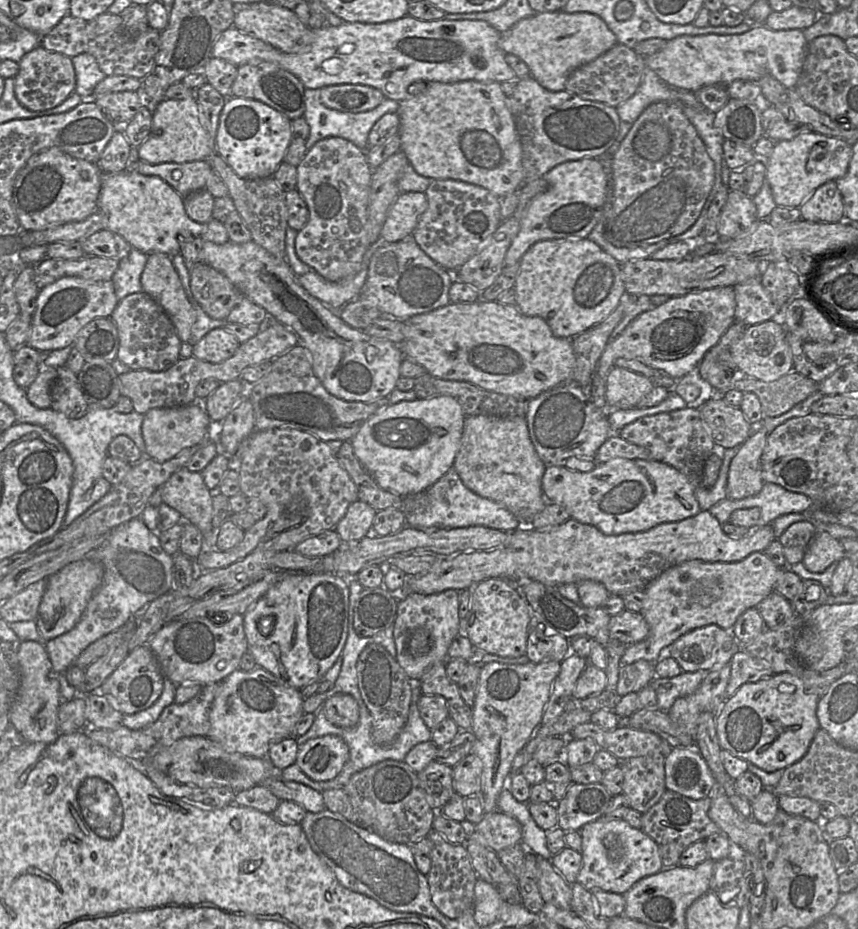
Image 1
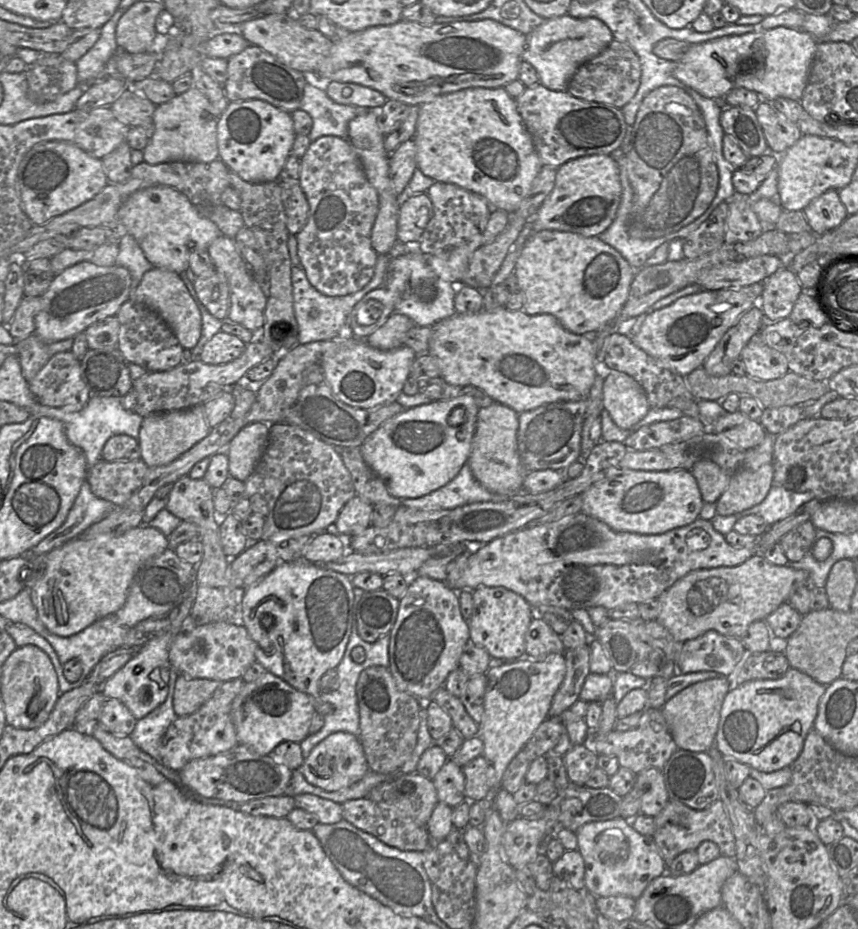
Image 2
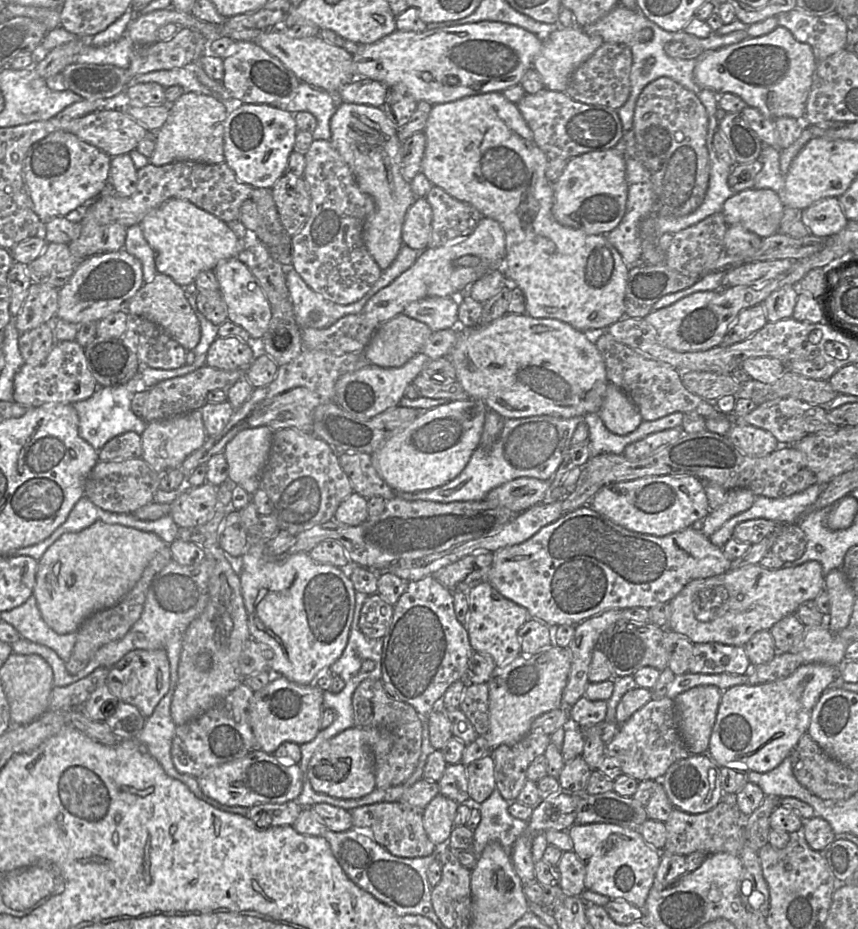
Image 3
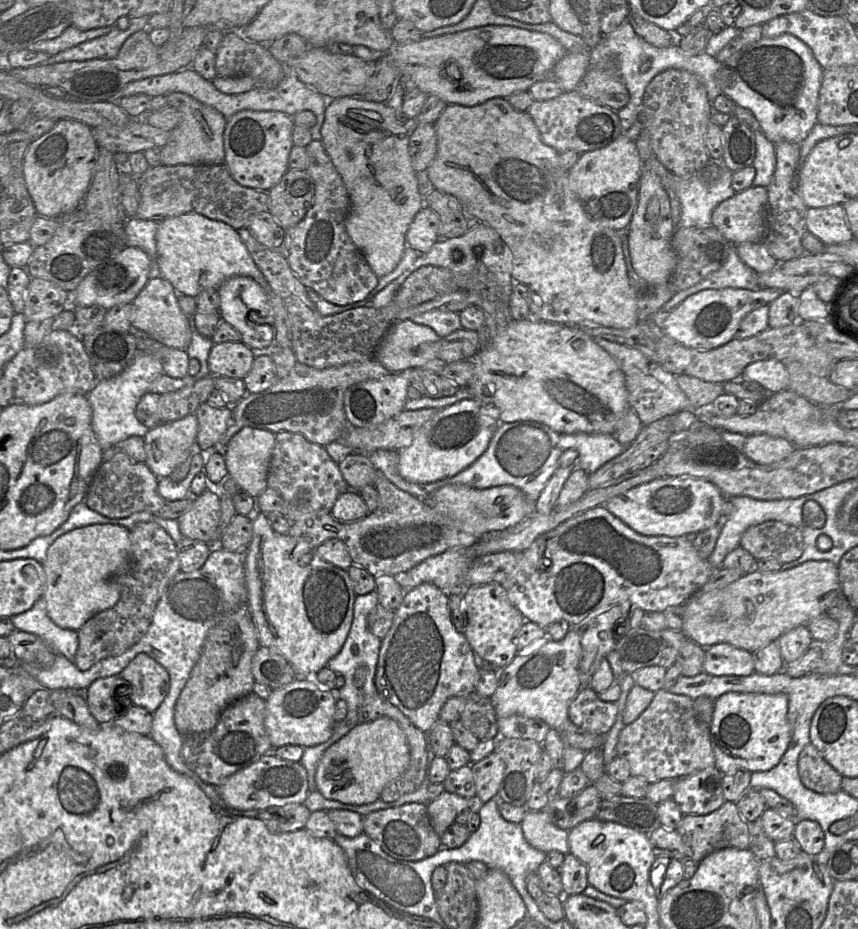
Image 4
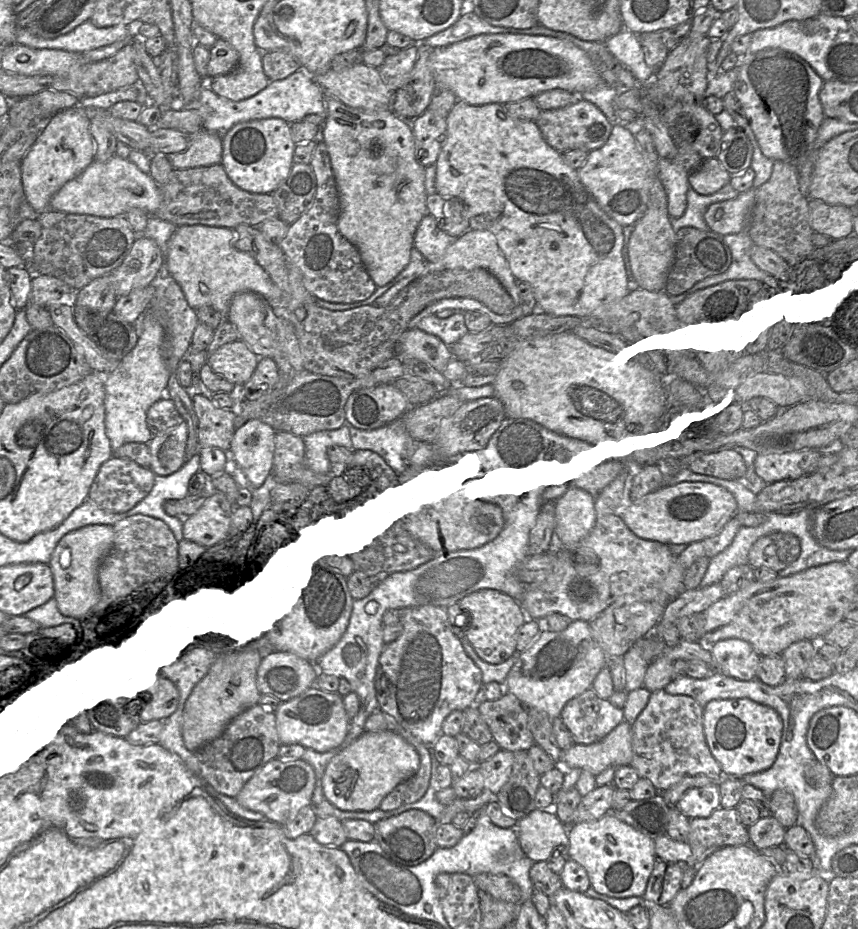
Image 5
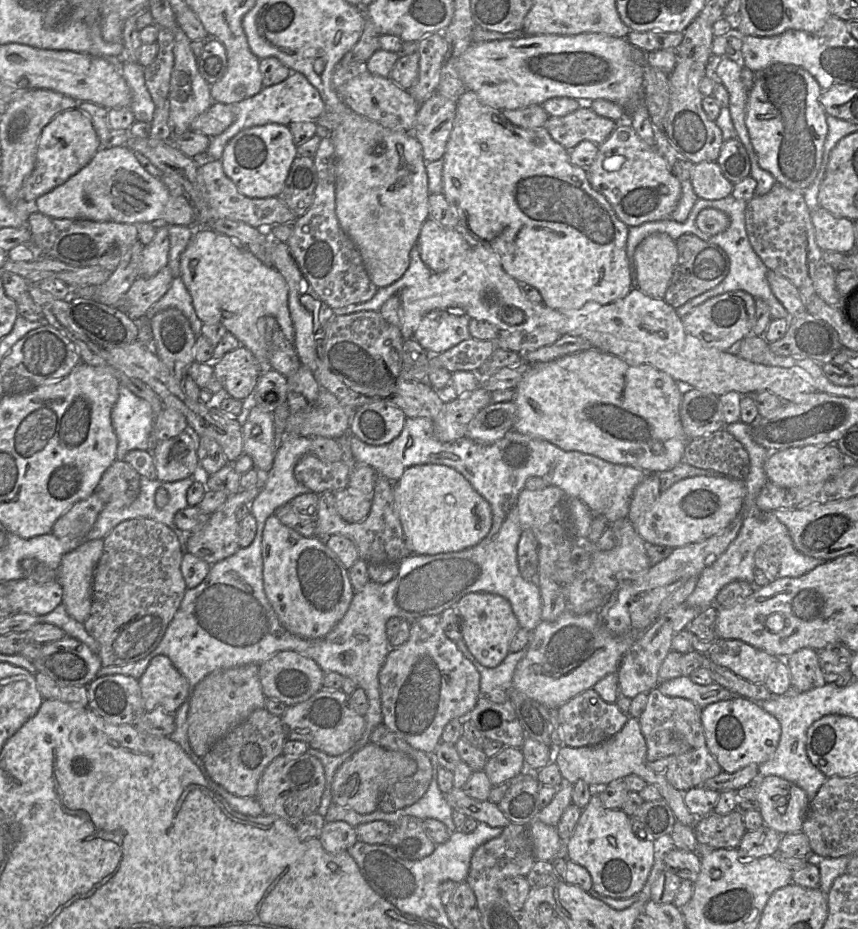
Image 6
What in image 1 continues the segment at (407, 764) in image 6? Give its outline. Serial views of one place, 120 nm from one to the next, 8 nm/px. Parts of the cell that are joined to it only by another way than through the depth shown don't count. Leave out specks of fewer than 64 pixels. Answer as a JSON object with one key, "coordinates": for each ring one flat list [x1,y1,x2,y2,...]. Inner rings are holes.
{"coordinates":[[336,735,310,739,299,746,296,764,315,781,334,779,349,759,346,742]]}

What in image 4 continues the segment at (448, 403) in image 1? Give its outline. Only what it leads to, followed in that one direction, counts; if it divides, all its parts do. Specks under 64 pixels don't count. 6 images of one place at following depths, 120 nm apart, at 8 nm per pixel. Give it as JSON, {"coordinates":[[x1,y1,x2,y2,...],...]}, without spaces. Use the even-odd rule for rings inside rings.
{"coordinates":[[464,399,440,409,416,432,412,444,398,451,398,473,405,480,418,484,454,476,485,452,500,424,474,399]]}

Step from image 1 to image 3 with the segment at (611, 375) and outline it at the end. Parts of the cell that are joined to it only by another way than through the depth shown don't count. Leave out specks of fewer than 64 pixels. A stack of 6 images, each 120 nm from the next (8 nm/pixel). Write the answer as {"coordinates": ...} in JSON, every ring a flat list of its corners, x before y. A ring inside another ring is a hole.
{"coordinates":[[611,382,607,386,599,415,612,433,621,436,635,431,643,421,629,396]]}

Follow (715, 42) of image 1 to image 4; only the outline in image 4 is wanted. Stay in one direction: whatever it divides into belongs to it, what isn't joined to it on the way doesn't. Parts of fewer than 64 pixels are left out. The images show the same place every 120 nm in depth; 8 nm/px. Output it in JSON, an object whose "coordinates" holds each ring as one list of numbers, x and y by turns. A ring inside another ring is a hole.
{"coordinates":[[783,33,774,38,762,37,755,43,744,45,721,63,717,82,722,94,754,114,760,130,770,142,801,144,817,124,823,70,803,41,792,34]]}

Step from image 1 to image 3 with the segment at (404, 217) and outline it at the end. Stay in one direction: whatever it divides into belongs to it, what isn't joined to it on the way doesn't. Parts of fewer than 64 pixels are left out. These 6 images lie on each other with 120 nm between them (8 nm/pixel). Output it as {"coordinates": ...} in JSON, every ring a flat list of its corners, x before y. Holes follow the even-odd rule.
{"coordinates":[[416,198,408,209,402,228,402,243,416,251,428,247,433,212,425,198]]}

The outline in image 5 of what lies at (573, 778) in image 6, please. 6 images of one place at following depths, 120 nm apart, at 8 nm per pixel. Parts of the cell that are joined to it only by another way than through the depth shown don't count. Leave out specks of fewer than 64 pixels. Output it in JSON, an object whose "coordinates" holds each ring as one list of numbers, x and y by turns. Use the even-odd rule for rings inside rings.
{"coordinates":[[622,721,603,739,591,744,574,744,563,751,561,765,587,770,596,776,609,767,630,765,631,760,631,725]]}

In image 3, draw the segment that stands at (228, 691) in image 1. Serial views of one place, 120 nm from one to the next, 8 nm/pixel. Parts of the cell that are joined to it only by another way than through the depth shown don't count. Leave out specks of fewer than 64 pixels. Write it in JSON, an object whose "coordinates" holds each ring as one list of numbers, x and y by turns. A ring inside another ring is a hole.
{"coordinates":[[273,676,268,685,254,692,249,705,249,723,257,747,274,754,284,742,302,745,314,740,321,730,323,709,323,691,315,684,300,685,285,677]]}

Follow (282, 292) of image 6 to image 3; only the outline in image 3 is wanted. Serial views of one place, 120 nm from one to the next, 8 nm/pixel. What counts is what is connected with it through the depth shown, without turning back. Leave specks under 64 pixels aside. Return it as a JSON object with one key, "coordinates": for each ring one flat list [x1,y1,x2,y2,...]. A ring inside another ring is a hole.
{"coordinates":[[173,198,165,201,150,211,139,225,154,251,157,272,171,277,183,288,195,283,200,272,213,270,219,261,238,257,241,251,242,239,226,222,188,200]]}

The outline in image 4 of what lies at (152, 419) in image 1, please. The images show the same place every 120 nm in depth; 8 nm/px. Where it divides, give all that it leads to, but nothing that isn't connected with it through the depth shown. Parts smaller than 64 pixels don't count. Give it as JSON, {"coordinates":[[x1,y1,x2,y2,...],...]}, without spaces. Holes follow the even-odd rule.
{"coordinates":[[195,414,160,423,144,436,145,464,158,478,168,477,197,449,198,421]]}

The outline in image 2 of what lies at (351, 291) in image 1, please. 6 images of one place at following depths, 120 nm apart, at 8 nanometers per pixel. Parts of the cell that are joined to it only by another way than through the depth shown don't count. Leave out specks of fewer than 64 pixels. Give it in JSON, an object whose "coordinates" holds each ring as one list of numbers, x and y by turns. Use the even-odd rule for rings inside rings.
{"coordinates":[[397,242,391,251,386,255,377,255,374,275,371,281,361,290,346,296,325,296,317,291,308,281,305,272,301,268,292,266,291,284,294,303,294,314,298,324,298,342,299,344,308,344,319,341,329,341,341,335,348,322,348,317,353,307,370,291,384,286,387,268,390,261,398,256,408,254,412,251,420,251,418,242,401,243]]}

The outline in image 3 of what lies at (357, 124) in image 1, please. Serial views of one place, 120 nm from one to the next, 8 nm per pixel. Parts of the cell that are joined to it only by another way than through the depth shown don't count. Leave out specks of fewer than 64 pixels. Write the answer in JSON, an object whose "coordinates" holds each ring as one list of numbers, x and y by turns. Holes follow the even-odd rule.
{"coordinates":[[300,82,294,92,276,103,276,107,292,114,302,111,310,112,317,120,316,128,312,132,313,139,330,140,330,120,339,104,336,96]]}

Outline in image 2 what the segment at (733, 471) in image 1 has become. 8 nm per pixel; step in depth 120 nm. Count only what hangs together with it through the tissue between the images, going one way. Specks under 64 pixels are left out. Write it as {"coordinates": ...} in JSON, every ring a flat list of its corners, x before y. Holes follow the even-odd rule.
{"coordinates":[[767,433,763,442,754,448,745,451,745,457,742,466,735,471,729,484,716,501,716,514,720,516,729,516,760,504,767,496,773,486,773,434]]}

